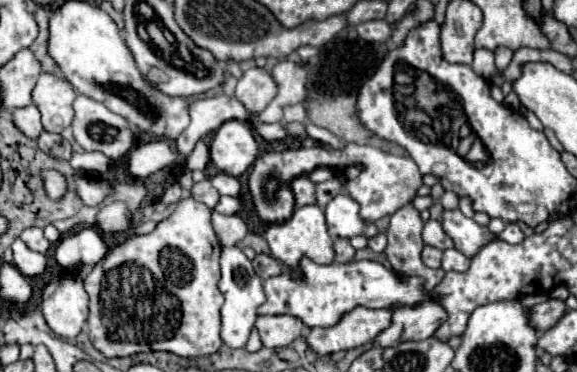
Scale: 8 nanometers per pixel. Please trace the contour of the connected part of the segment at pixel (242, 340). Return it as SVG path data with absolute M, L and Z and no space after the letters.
M225 247L221 251L221 279L219 279L219 291L225 297L225 303L221 307L221 339L227 347L241 349L245 347L249 333L257 319L257 307L265 303L265 293L261 279L255 275L251 261L243 255L241 247Z

